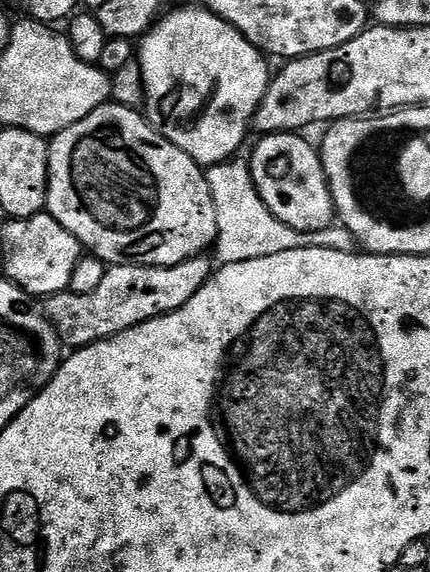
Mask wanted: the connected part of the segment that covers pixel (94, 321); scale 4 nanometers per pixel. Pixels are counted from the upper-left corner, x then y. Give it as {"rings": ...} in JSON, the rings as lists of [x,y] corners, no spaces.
{"rings":[[[205,255],[192,257],[178,265],[130,265],[126,263],[106,268],[103,279],[99,282],[99,287],[95,287],[95,291],[90,293],[66,291],[57,294],[56,297],[48,298],[47,316],[57,329],[58,337],[66,346],[80,347],[93,345],[96,341],[107,341],[116,333],[134,329],[145,321],[163,317],[166,313],[173,313],[179,307],[186,305],[195,295],[195,291],[199,291],[199,287],[203,287],[203,283],[207,283],[207,279],[214,272],[214,262],[212,260],[209,262],[207,258],[208,256]]]}

